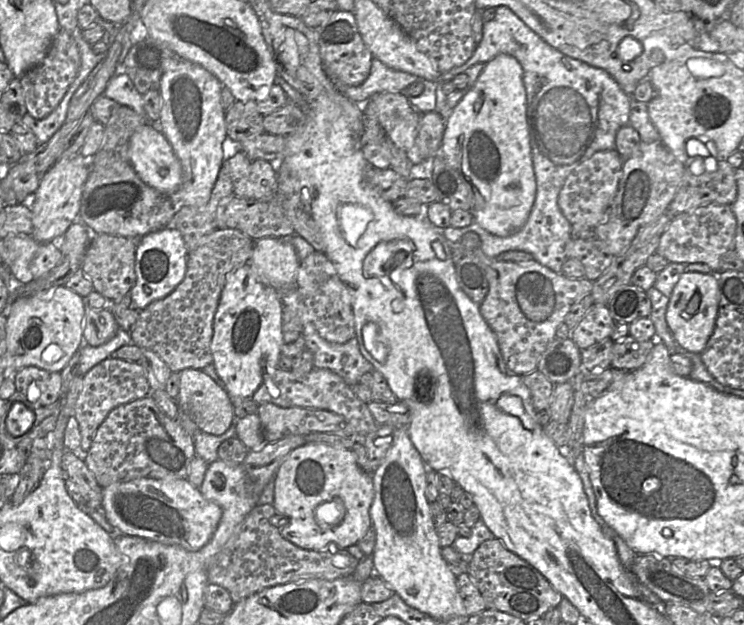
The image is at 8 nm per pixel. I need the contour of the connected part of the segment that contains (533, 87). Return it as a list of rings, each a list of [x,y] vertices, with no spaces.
[[[498,6],[495,18],[483,23],[482,39],[471,58],[439,77],[439,81],[446,82],[461,73],[468,76],[468,87],[447,95],[450,110],[475,84],[480,63],[487,63],[499,54],[514,57],[523,69],[536,198],[524,226],[508,237],[490,234],[475,221],[464,228],[450,225],[443,229],[443,235],[448,242],[456,243],[466,233],[473,232],[479,235],[481,249],[490,258],[507,251],[524,251],[553,272],[561,273],[567,260],[565,246],[571,238],[572,225],[559,208],[559,193],[568,175],[594,153],[615,150],[617,131],[629,125],[631,96],[605,70],[564,55],[541,39],[511,9]]]

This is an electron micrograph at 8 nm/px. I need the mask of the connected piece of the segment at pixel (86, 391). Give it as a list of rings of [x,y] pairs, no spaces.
[[[110,357],[90,369],[83,376],[82,389],[74,407],[74,416],[78,421],[81,434],[81,450],[85,452],[89,450],[96,430],[111,410],[146,397],[149,393],[150,385],[146,372],[138,362]]]

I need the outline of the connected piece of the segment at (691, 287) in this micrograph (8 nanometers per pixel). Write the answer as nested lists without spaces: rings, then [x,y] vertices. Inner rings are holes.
[[[685,272],[670,297],[666,321],[677,343],[687,352],[701,354],[714,332],[720,300],[717,274]]]

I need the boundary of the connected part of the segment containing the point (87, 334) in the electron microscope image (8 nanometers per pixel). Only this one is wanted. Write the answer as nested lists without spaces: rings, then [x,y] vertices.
[[[85,301],[84,343],[93,347],[103,345],[110,341],[119,329],[120,327],[109,309],[91,308]]]

